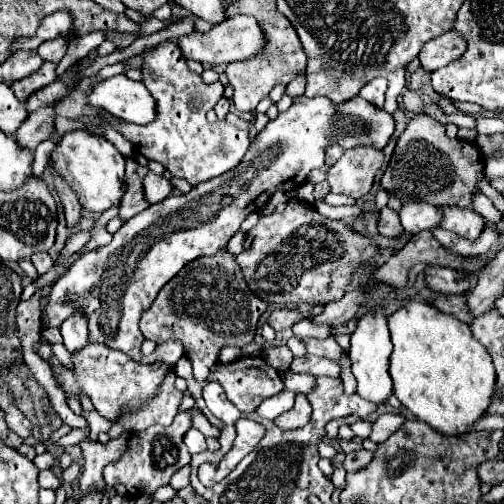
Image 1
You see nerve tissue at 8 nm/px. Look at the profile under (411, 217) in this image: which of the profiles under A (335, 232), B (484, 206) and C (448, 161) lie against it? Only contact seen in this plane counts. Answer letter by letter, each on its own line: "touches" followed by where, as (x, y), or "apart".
A: apart
B: apart
C: touches (423, 201)

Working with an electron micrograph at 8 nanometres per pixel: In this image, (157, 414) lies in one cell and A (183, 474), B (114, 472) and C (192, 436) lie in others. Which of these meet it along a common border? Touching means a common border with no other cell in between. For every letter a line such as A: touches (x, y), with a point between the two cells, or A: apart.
A: apart
B: touches (155, 424)
C: apart

